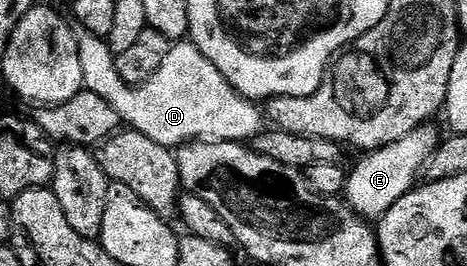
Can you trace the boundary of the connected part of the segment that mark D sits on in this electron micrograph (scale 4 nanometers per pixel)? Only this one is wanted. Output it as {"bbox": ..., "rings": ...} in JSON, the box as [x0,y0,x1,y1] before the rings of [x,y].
{"bbox":[79,33,265,149],"rings":[[[88,33],[80,34],[79,52],[81,53],[84,88],[97,93],[97,97],[105,97],[105,101],[109,101],[109,105],[113,105],[113,109],[117,109],[120,120],[130,130],[145,133],[145,137],[153,137],[153,141],[157,141],[157,145],[178,149],[184,143],[199,140],[251,141],[264,126],[265,119],[260,108],[258,111],[255,108],[258,106],[252,100],[244,99],[239,92],[234,91],[227,78],[217,69],[217,65],[213,65],[213,61],[209,61],[209,57],[201,54],[195,48],[195,44],[190,41],[176,42],[171,48],[169,57],[165,57],[165,61],[161,61],[161,69],[157,69],[157,73],[153,73],[153,77],[149,77],[138,86],[126,83],[121,77],[121,73],[117,73],[116,54],[112,51],[110,42],[106,38],[99,38]]]}

